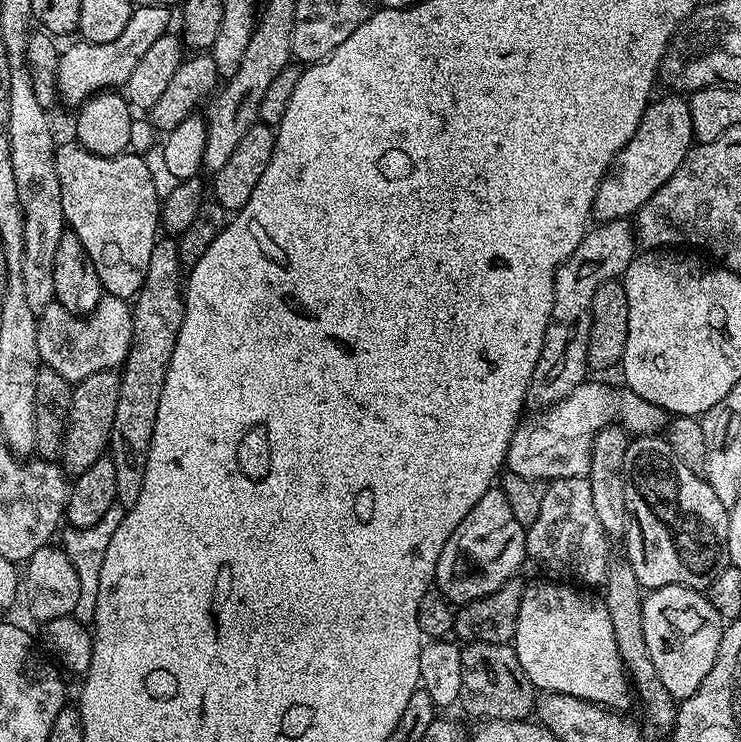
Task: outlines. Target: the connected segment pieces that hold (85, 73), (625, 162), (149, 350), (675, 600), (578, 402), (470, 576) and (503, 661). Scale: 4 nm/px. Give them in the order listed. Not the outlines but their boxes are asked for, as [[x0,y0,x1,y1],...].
[[58,5,171,108],[592,94,694,222],[110,239,184,510],[642,584,725,702],[506,382,666,482],[435,486,527,606],[459,642,538,720]]

